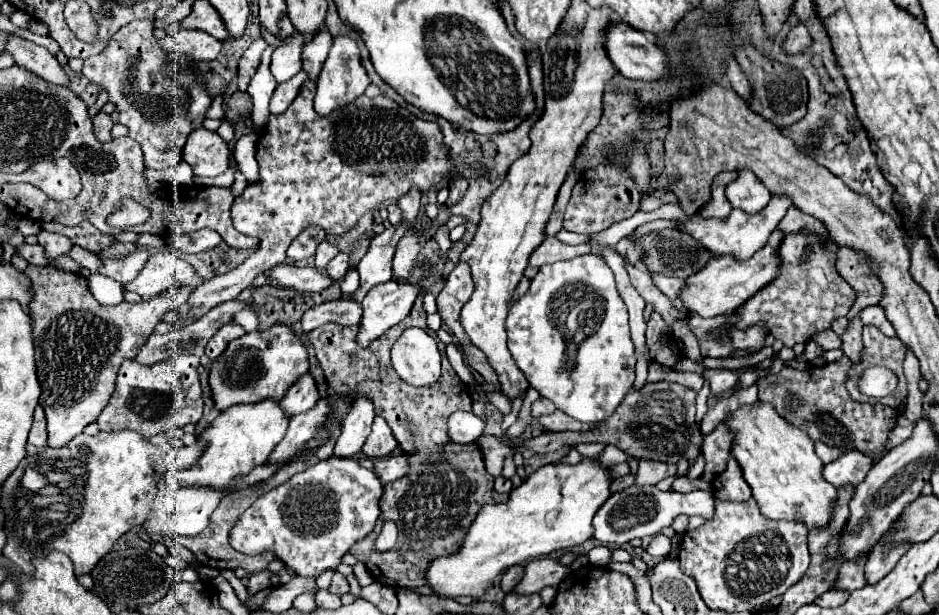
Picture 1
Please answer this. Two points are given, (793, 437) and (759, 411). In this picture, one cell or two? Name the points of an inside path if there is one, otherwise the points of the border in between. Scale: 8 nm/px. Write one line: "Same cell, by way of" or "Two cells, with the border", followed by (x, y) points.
Same cell, by way of (772, 432)

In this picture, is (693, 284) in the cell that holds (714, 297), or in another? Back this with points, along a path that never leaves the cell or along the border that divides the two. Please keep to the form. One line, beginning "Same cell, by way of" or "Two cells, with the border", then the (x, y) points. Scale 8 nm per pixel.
Same cell, by way of (702, 294)

